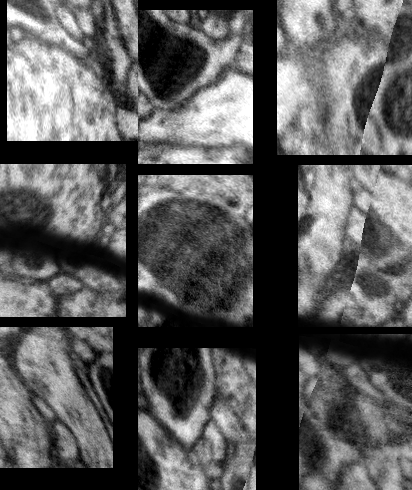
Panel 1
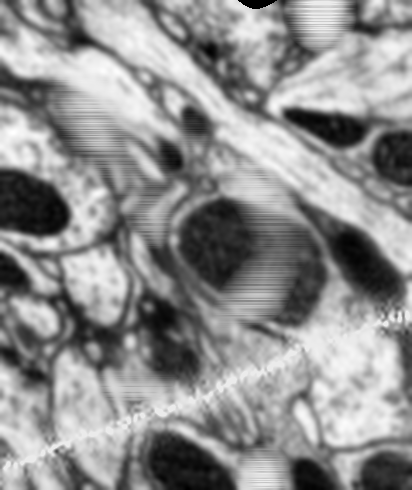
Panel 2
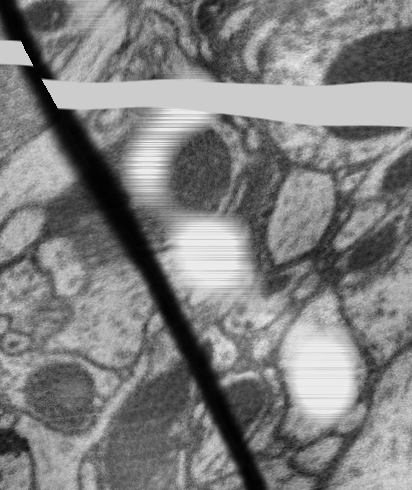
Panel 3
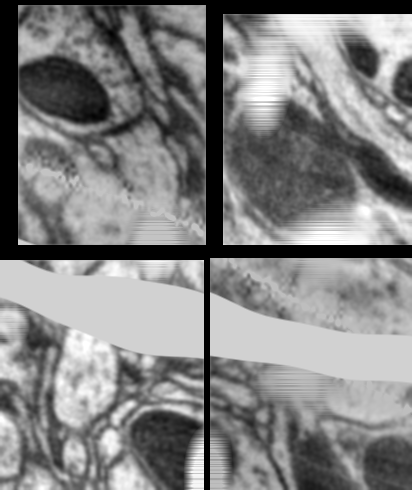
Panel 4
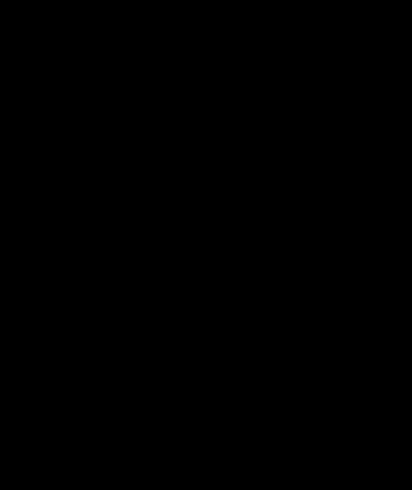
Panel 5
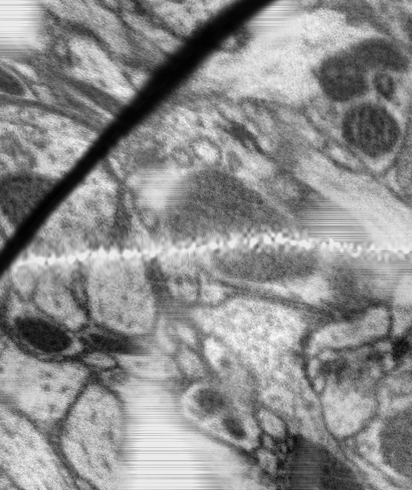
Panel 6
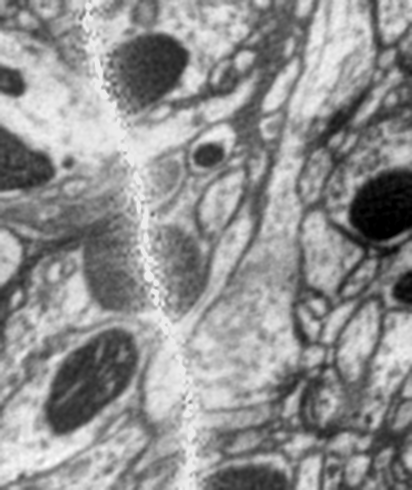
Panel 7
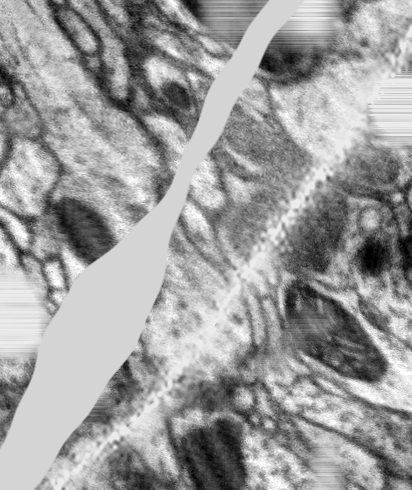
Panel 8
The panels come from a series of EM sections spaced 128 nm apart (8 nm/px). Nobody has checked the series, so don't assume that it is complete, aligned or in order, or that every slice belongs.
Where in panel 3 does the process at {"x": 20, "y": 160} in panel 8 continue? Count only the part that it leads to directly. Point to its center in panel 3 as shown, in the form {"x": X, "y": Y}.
{"x": 303, "y": 212}

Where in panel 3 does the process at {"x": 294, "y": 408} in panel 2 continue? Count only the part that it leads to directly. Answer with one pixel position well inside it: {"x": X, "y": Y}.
{"x": 55, "y": 455}

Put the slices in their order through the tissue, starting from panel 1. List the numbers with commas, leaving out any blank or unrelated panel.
1, 6, 3, 2, 4, 7, 8

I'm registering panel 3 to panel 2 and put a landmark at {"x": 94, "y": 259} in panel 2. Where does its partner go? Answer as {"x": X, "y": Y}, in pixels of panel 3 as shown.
{"x": 302, "y": 176}

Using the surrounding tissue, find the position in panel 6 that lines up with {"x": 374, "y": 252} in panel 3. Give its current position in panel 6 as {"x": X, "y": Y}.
{"x": 41, "y": 341}

